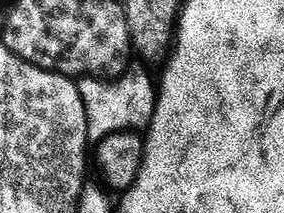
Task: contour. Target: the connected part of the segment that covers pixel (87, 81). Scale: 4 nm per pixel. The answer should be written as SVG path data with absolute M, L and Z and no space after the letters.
M127 68L125 73L113 79L85 76L78 81L78 90L84 99L84 111L88 115L91 142L102 141L108 135L145 130L154 118L158 102L155 78L150 78L142 69L134 68Z

